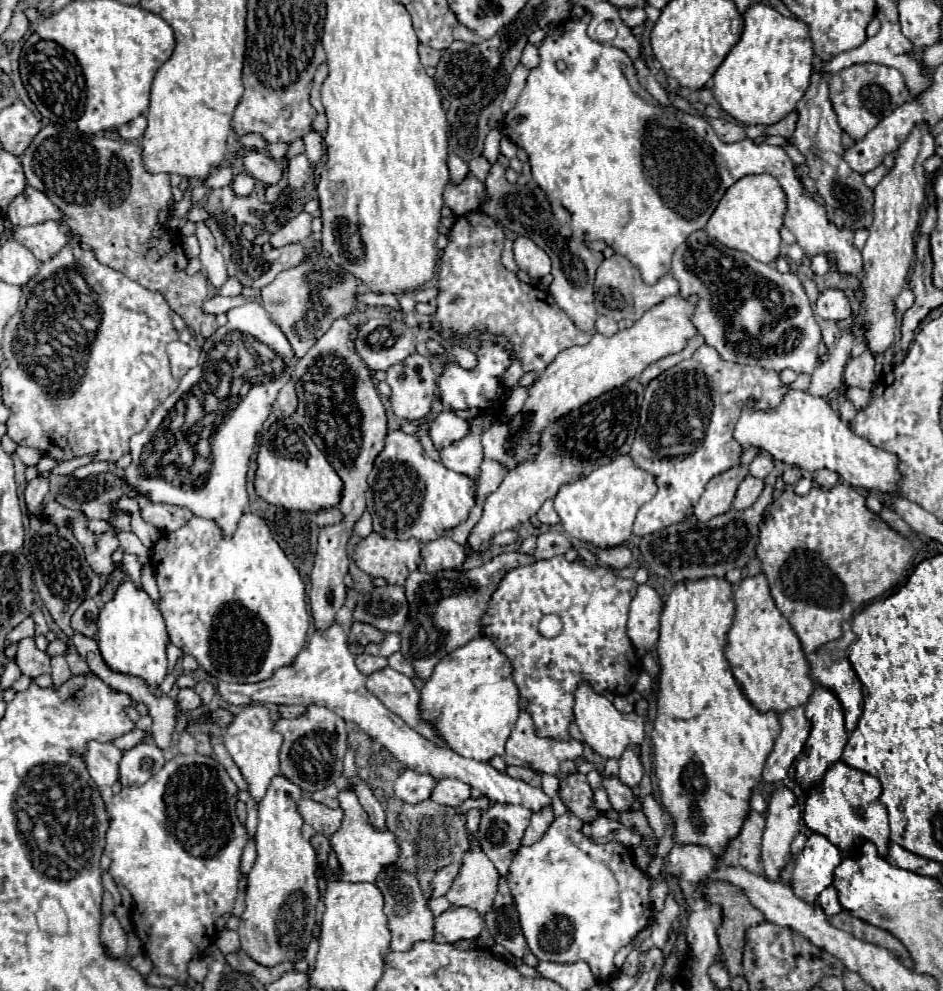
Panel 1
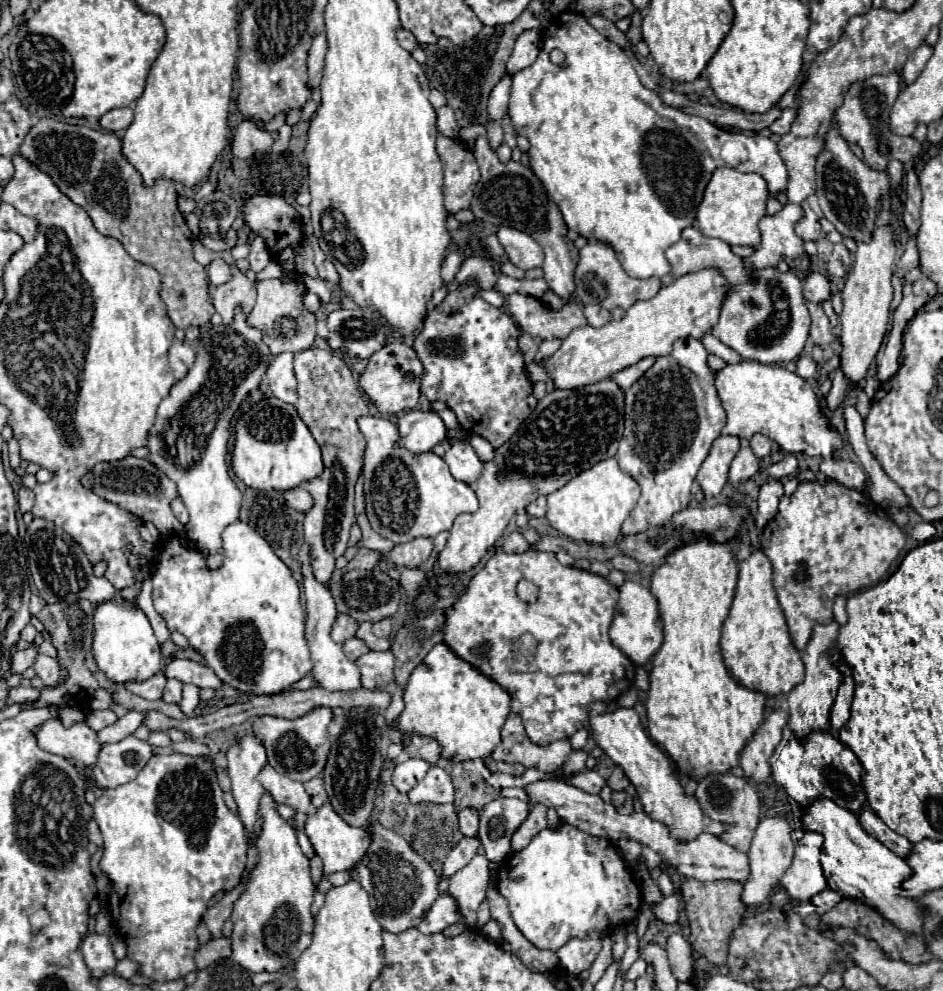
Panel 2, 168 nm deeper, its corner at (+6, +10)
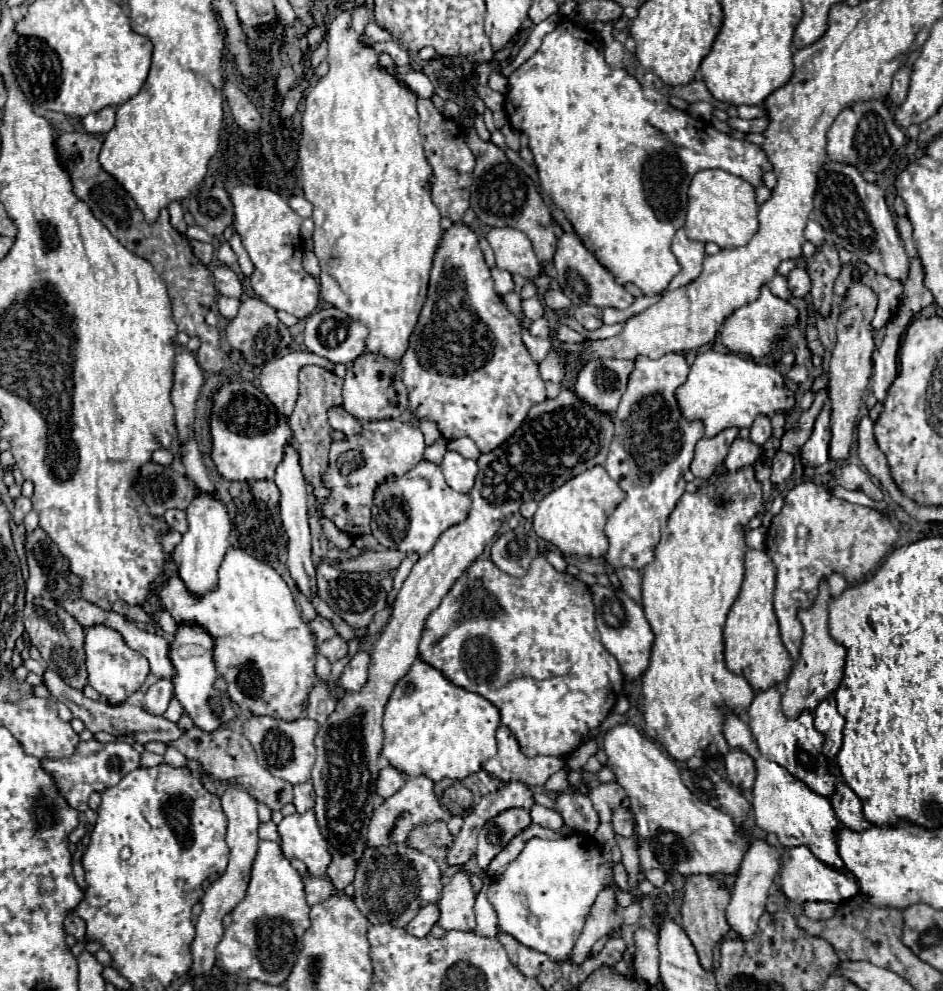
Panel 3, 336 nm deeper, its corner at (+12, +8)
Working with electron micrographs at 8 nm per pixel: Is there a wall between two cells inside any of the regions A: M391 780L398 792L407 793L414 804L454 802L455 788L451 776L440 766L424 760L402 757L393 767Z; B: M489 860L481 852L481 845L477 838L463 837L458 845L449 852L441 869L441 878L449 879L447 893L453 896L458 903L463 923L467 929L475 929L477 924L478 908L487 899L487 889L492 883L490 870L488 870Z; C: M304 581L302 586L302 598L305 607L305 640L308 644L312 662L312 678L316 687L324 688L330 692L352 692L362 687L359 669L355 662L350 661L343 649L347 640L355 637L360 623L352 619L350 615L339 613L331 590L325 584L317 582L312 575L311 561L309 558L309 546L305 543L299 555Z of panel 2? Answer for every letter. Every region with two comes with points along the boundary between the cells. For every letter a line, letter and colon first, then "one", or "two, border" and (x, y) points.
A: two, border (433, 765), (423, 778), (406, 792)
B: two, border (480, 851), (464, 865), (449, 879)
C: two, border (339, 613), (333, 621), (330, 635), (337, 643), (342, 645)

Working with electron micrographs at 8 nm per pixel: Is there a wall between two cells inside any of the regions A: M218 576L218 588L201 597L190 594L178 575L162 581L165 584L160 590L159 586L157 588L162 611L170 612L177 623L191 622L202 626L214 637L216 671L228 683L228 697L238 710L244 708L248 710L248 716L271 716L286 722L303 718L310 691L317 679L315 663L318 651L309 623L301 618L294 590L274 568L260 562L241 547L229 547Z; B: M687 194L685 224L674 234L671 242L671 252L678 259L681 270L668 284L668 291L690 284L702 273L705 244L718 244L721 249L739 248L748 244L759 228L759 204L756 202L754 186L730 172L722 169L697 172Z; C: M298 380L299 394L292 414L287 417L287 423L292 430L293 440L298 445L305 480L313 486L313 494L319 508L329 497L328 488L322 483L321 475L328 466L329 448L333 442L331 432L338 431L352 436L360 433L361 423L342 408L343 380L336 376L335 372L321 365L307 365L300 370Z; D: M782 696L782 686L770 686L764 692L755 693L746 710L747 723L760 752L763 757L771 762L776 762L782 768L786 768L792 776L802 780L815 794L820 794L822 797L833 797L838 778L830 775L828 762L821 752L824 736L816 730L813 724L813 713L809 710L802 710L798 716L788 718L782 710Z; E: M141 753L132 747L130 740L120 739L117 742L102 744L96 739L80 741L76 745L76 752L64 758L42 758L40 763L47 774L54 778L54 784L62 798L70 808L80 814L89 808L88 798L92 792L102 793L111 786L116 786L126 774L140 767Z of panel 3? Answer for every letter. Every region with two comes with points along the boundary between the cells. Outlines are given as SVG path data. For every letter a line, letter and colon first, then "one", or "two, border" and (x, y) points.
A: one
B: two, border (684, 227), (687, 237), (695, 241), (701, 241), (704, 244)
C: two, border (340, 405), (332, 405), (326, 412), (327, 421), (333, 430)
D: one
E: one

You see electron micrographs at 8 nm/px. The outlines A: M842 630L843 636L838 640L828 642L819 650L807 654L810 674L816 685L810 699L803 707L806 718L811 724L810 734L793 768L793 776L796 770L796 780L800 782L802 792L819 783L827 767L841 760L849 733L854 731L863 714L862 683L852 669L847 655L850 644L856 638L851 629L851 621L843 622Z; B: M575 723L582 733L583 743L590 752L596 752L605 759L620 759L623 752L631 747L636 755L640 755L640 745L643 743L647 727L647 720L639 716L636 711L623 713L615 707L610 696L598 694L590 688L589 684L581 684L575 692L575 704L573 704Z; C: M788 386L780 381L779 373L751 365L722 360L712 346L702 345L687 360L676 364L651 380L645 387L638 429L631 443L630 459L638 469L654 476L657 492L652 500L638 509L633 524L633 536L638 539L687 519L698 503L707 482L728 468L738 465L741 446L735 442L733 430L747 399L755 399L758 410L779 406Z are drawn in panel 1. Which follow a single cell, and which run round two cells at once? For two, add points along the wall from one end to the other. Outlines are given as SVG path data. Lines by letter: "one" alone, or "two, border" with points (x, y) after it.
A: two, border (816, 684), (819, 683), (827, 687), (837, 697), (843, 711), (844, 727), (848, 733)
B: one
C: one

